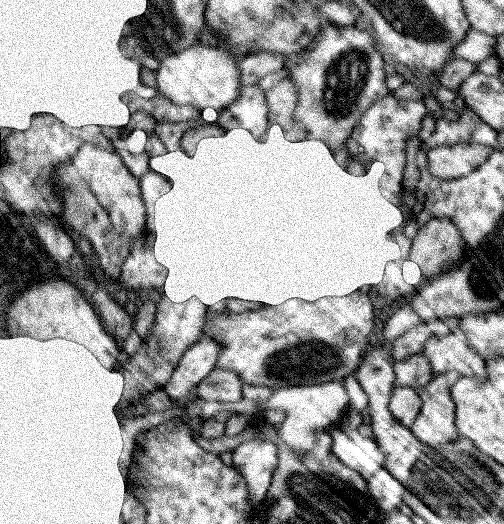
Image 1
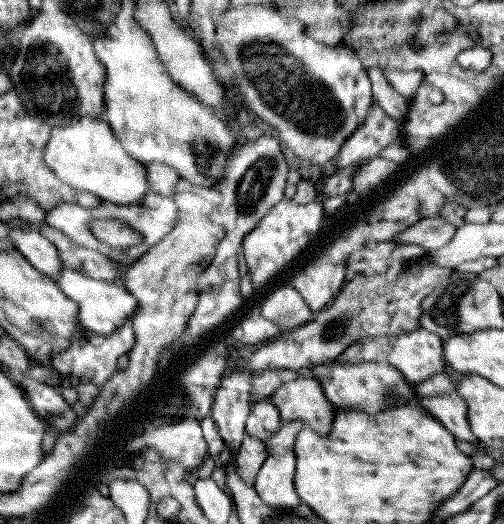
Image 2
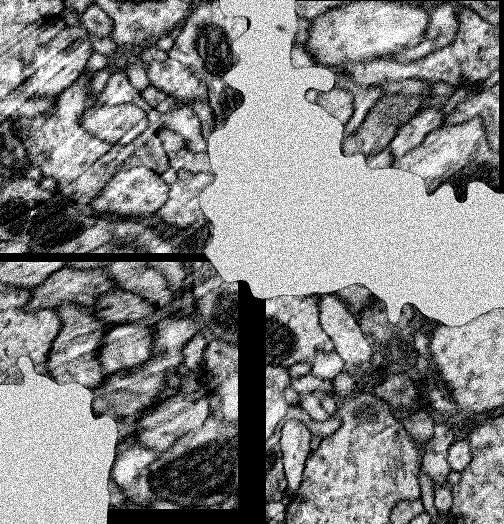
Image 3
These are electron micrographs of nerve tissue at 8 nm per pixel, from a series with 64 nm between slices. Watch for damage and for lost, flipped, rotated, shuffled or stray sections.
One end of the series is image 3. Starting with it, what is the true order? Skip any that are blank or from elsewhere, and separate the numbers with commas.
3, 1, 2

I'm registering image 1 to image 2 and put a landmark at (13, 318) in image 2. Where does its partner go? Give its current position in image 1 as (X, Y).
(97, 222)

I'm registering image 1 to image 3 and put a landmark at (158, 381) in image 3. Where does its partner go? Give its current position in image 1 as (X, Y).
(379, 424)

